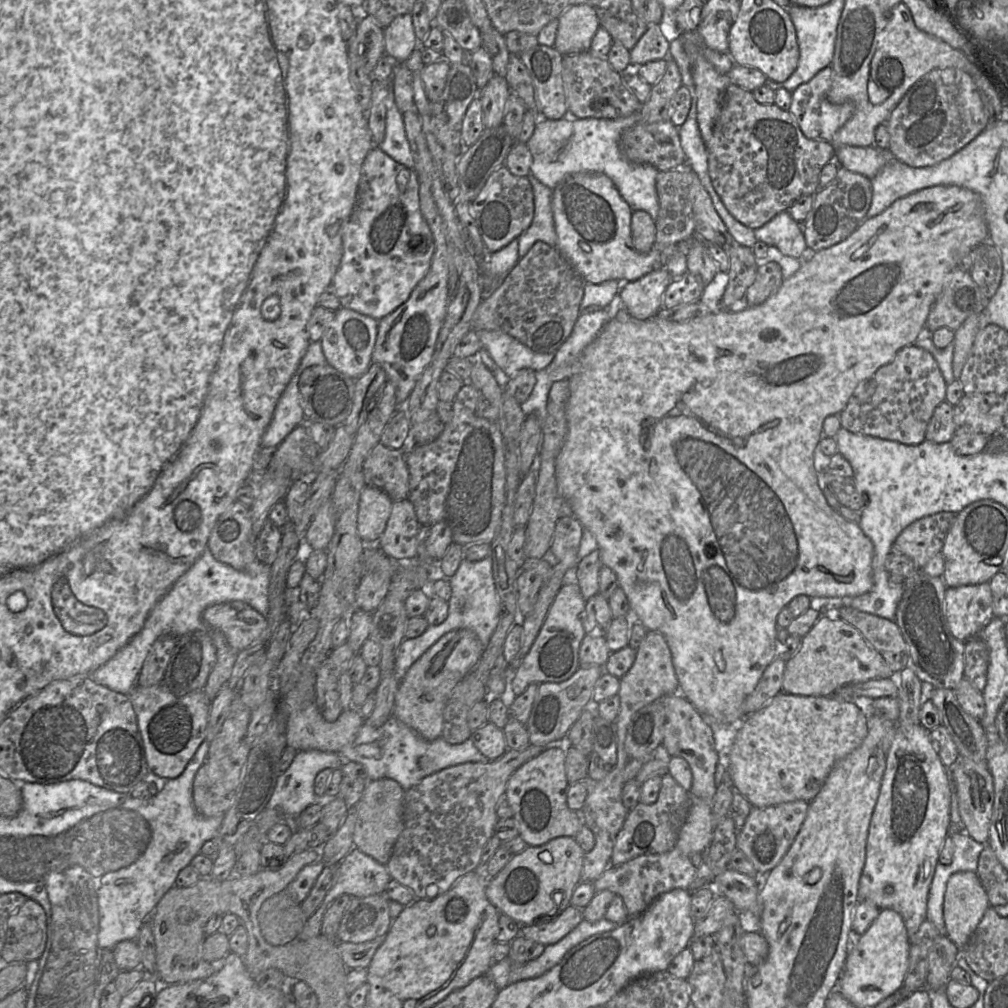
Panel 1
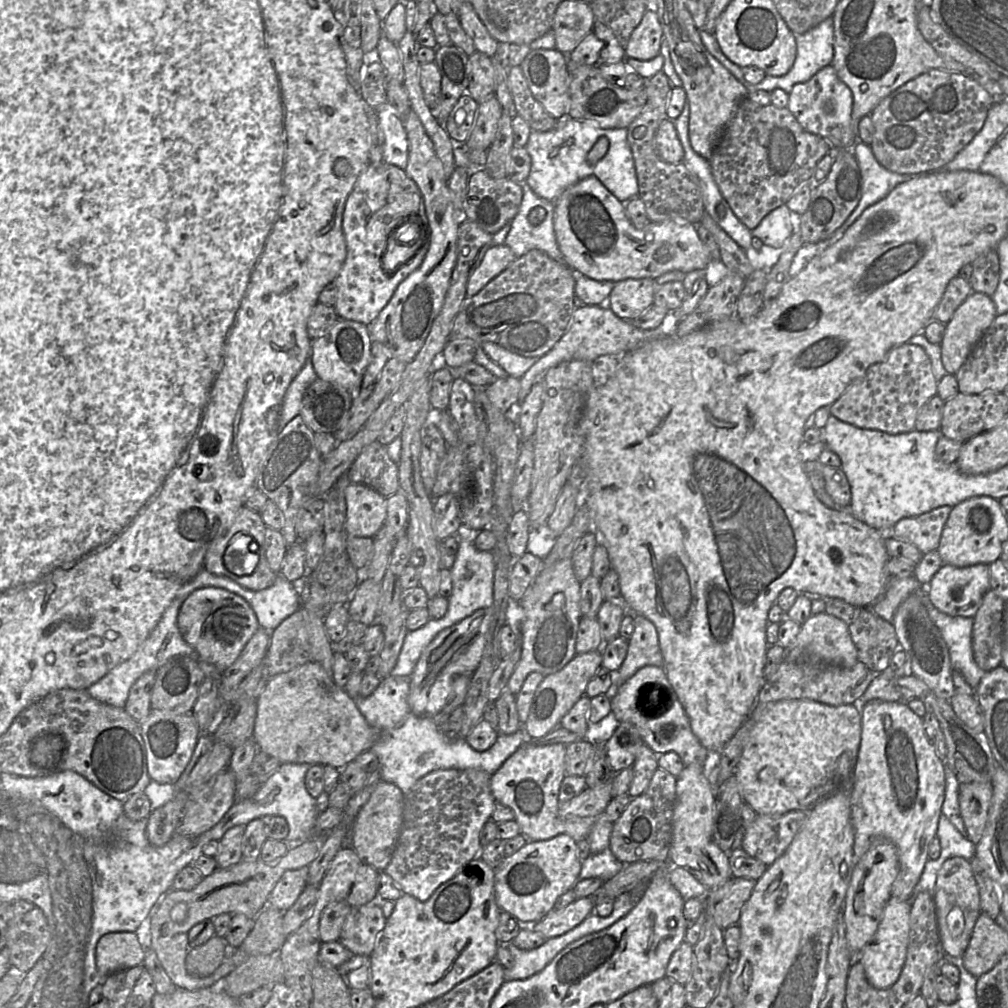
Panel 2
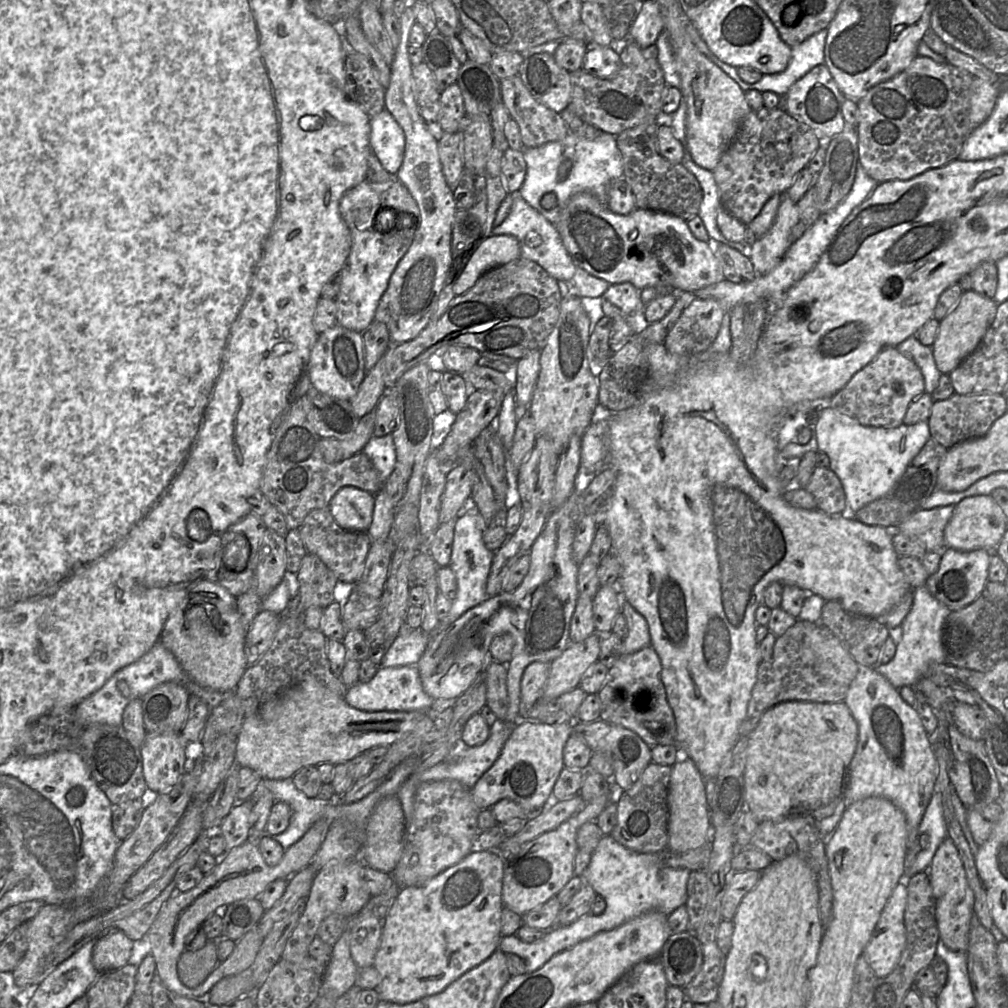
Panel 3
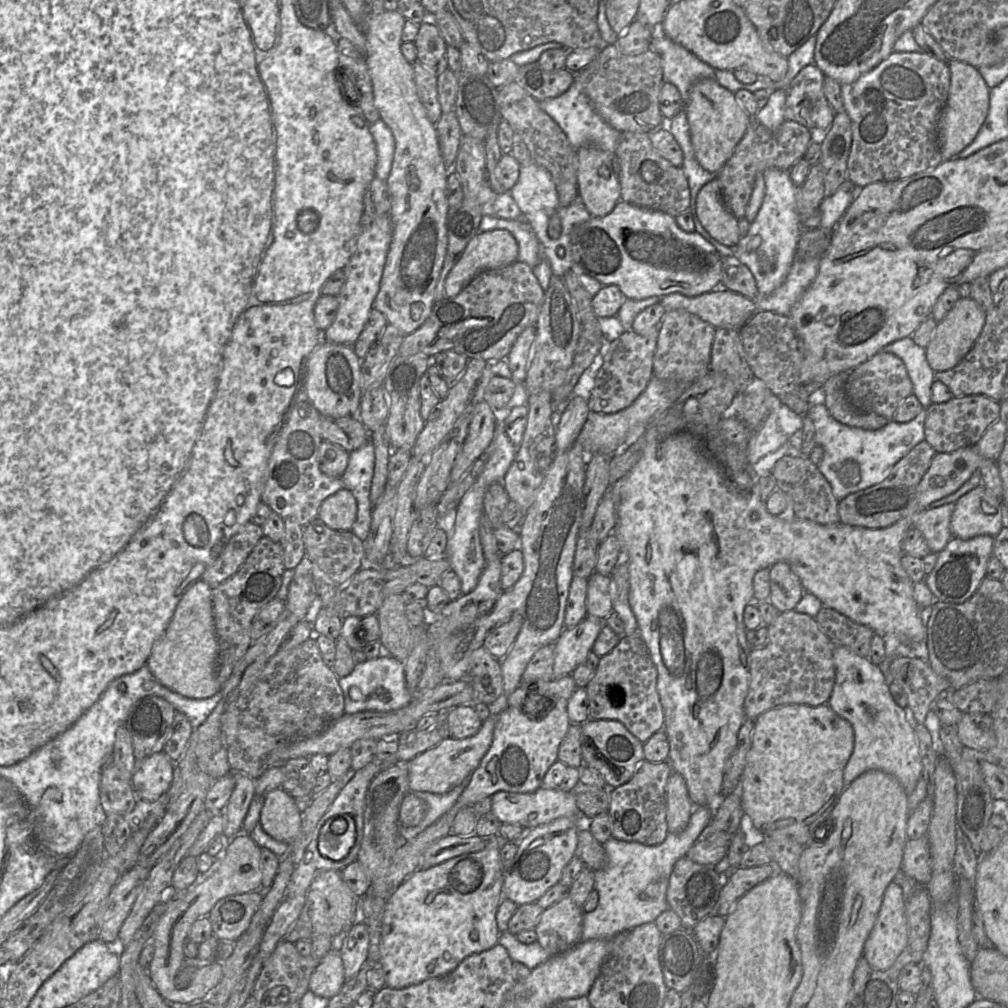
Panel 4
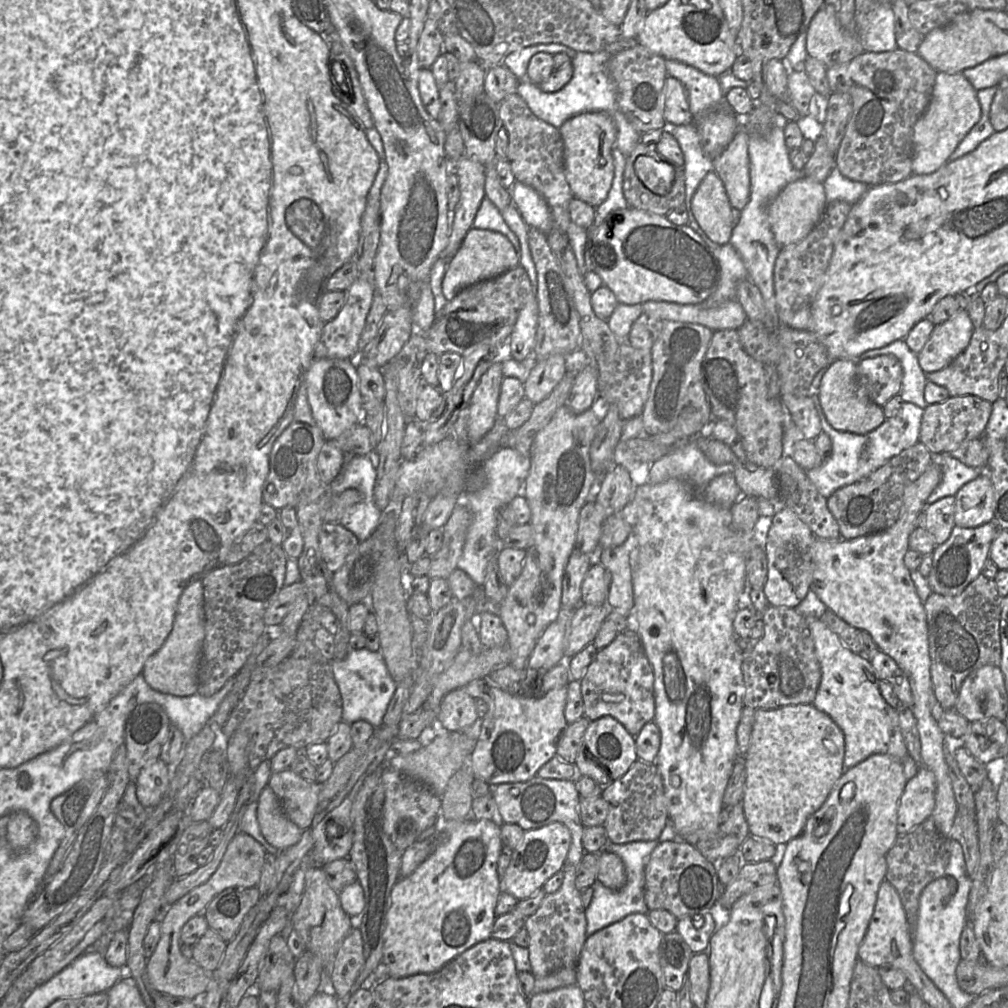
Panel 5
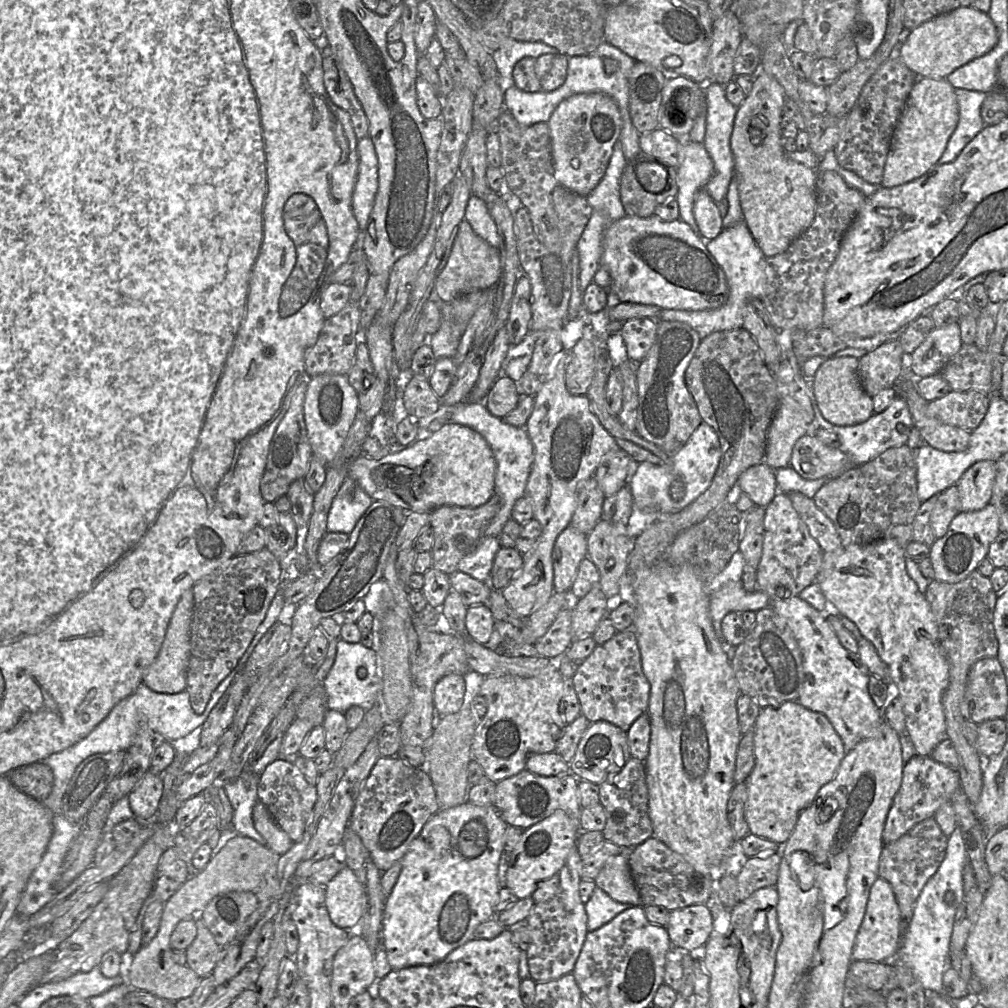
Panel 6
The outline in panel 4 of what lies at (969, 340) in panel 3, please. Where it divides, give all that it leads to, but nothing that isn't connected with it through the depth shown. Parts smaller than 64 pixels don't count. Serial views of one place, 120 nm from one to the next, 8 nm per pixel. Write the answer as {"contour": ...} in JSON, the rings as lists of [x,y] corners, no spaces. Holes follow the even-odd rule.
{"contour":[[[971,297],[959,298],[953,308],[938,322],[934,334],[926,347],[926,358],[935,372],[954,368],[970,351],[986,321],[986,311]]]}

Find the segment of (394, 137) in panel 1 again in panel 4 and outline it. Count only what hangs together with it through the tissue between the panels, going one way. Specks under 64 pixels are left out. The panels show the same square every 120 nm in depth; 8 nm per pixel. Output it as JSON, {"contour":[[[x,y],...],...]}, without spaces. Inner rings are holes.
{"contour":[[[382,119],[370,124],[370,133],[377,149],[375,174],[380,180],[386,181],[391,172],[395,150],[395,139],[390,128]]]}

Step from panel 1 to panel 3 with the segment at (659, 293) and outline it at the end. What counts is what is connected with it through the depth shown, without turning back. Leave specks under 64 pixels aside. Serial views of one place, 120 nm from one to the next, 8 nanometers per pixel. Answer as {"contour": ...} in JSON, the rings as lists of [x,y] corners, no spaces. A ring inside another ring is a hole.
{"contour":[[[629,282],[611,284],[601,296],[601,304],[604,315],[610,318],[628,317],[645,307],[641,290]]]}

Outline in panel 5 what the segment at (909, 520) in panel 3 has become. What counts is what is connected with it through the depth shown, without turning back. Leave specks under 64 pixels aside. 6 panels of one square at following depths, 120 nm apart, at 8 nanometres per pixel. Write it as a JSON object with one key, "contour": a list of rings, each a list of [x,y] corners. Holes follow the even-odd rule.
{"contour":[[[955,496],[944,497],[924,509],[925,527],[935,545],[943,544],[955,526]]]}

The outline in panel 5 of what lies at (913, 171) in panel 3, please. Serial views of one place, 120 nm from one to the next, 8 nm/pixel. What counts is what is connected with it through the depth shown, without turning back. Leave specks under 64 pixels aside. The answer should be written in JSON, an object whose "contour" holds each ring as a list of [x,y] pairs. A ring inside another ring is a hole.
{"contour":[[[900,49],[888,52],[863,52],[851,61],[826,69],[832,93],[847,93],[852,100],[852,113],[836,153],[836,166],[850,180],[870,186],[895,183],[912,175],[913,128],[931,99],[937,71],[917,53]]]}

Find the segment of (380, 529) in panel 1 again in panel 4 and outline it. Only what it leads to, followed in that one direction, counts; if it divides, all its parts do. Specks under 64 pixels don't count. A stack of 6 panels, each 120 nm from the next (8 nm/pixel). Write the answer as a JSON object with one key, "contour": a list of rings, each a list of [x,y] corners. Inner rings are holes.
{"contour":[[[340,489],[321,504],[318,516],[336,530],[350,531],[357,517],[357,500],[348,489]]]}

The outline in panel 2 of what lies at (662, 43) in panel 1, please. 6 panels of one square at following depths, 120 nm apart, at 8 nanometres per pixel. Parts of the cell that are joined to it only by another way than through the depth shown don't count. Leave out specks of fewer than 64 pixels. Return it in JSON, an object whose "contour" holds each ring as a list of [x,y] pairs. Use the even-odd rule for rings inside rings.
{"contour":[[[647,9],[625,47],[626,57],[638,60],[650,60],[656,57],[660,54],[663,38],[663,30],[656,12]]]}

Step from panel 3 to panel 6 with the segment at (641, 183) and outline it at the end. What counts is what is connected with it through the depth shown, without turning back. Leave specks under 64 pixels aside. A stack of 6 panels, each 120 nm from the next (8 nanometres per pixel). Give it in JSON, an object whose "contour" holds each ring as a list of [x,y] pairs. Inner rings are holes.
{"contour":[[[636,158],[626,162],[622,172],[620,199],[627,216],[648,218],[654,215],[657,206],[676,198],[678,167],[667,167],[666,188],[660,193],[651,194],[645,190],[635,174],[635,160]]]}

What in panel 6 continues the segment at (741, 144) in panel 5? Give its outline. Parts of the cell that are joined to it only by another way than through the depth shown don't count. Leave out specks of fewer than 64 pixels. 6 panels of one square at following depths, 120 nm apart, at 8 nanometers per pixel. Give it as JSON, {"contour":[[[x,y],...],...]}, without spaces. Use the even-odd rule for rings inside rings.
{"contour":[[[707,82],[704,85],[704,91],[706,96],[707,116],[703,145],[714,166],[714,173],[706,185],[705,190],[715,202],[718,202],[727,200],[726,198],[729,185],[735,172],[734,159],[730,147],[730,139],[737,113],[737,107],[733,106],[727,101],[725,97],[725,87],[721,84]]]}

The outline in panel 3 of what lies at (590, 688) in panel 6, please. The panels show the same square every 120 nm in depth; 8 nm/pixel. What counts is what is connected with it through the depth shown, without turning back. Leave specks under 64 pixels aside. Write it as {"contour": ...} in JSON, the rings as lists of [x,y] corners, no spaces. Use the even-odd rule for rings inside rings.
{"contour":[[[651,645],[632,654],[623,654],[609,668],[608,678],[597,693],[602,704],[600,719],[632,730],[651,748],[657,745],[676,744],[677,737],[675,717],[661,681],[661,670],[662,665],[659,656]]]}

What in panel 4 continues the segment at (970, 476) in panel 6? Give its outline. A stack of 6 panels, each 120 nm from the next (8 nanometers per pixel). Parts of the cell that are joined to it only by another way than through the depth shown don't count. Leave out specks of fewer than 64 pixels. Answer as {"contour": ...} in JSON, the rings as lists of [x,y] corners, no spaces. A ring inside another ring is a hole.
{"contour":[[[980,485],[957,500],[950,528],[953,537],[964,540],[980,535],[995,537],[1005,526],[1005,520],[1001,499]]]}

